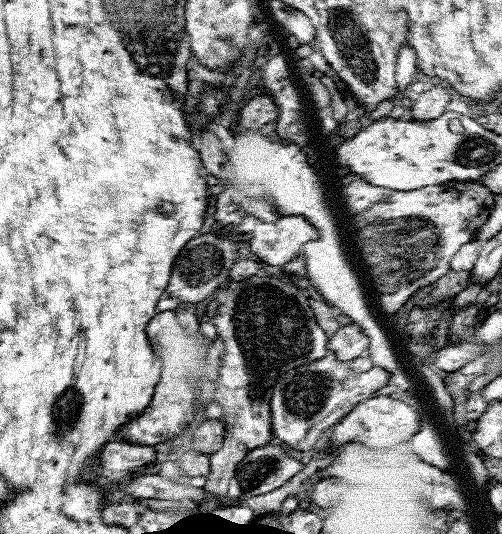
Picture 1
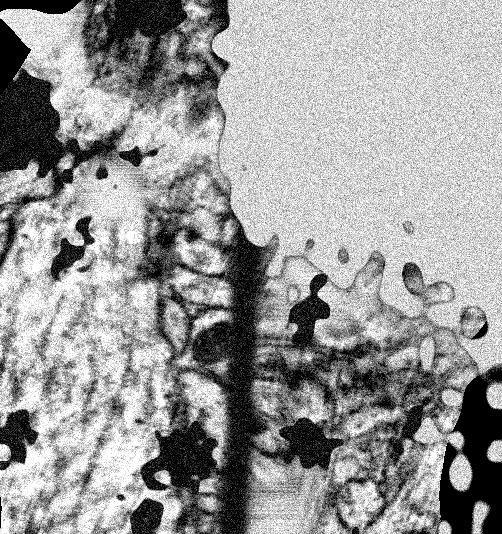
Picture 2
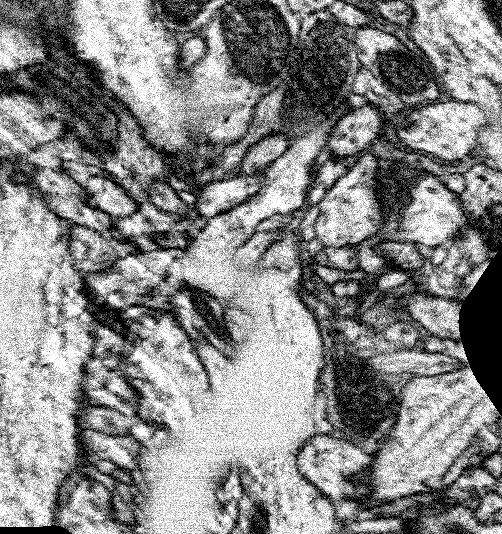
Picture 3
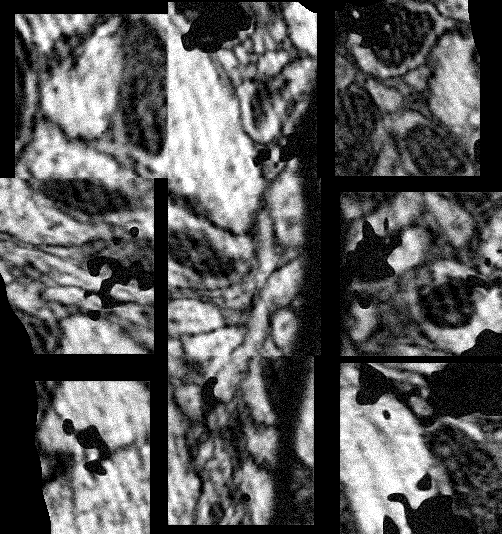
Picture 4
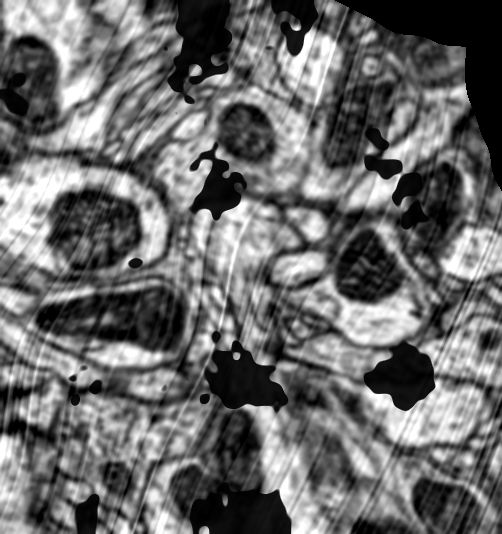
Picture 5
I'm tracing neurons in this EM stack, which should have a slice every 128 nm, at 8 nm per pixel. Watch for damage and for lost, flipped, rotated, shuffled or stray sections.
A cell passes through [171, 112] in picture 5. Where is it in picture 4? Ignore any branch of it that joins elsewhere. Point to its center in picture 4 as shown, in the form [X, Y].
[272, 62]

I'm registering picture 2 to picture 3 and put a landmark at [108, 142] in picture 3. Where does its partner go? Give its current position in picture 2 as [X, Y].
[186, 195]

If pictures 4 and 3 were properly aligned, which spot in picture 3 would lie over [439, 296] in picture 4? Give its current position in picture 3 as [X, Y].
[383, 179]

